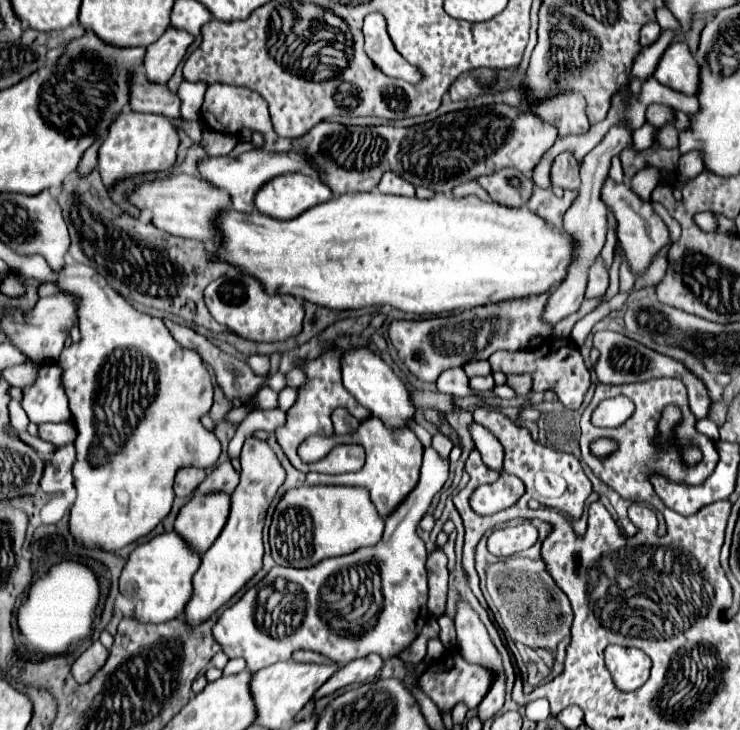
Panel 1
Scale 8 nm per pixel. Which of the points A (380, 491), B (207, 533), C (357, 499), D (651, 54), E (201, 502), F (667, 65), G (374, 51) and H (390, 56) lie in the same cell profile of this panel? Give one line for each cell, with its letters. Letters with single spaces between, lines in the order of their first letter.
A
B E
C
D
F
G H

